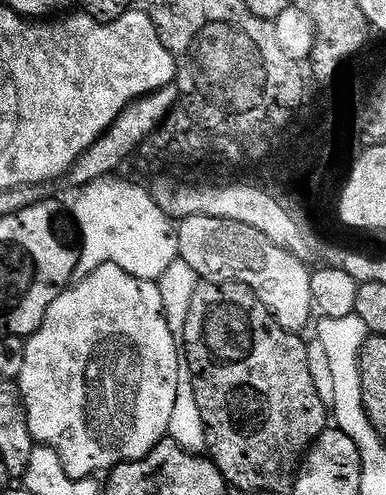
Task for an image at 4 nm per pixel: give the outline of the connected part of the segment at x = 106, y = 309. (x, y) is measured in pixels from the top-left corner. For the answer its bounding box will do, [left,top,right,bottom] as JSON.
[18,264,182,478]

